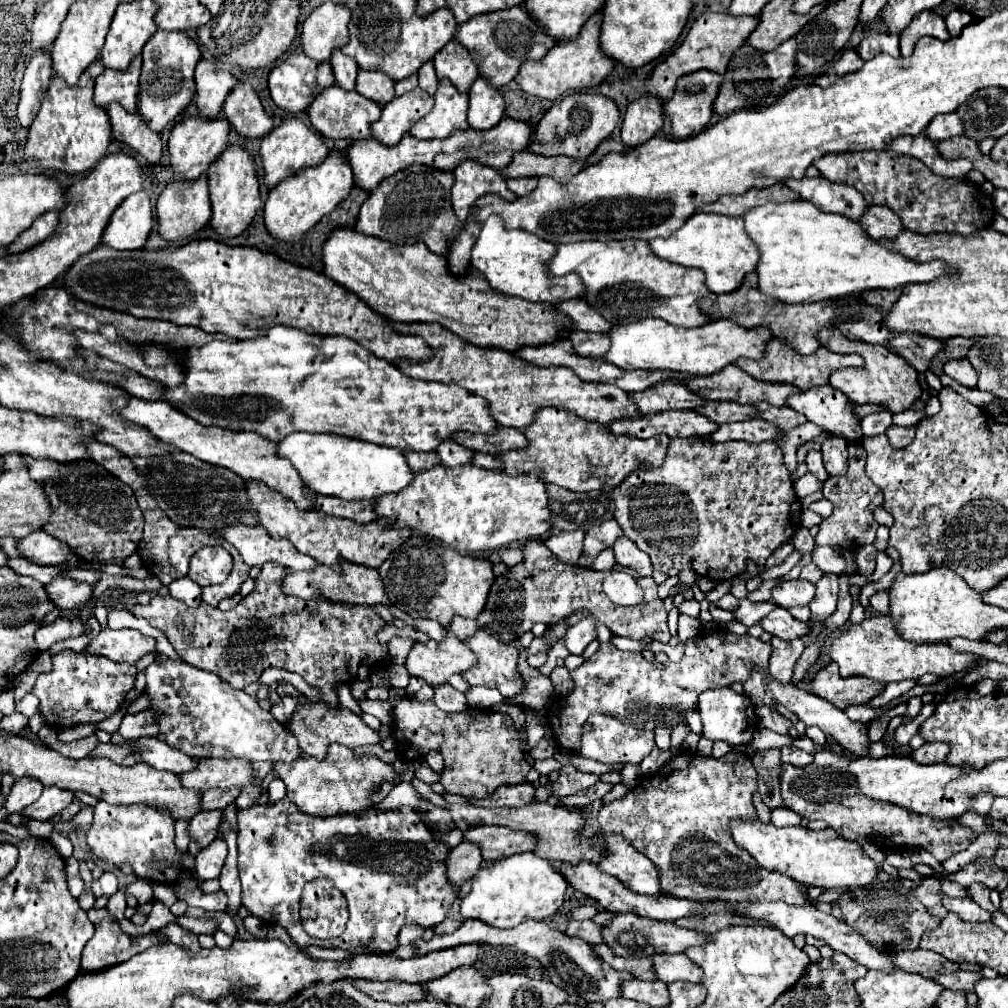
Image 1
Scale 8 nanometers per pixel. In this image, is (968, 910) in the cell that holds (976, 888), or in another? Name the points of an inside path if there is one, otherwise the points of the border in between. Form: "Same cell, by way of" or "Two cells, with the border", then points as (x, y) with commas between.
Two cells, with the border (969, 896), (982, 909), (985, 909), (986, 911), (989, 911), (990, 914), (992, 914)

